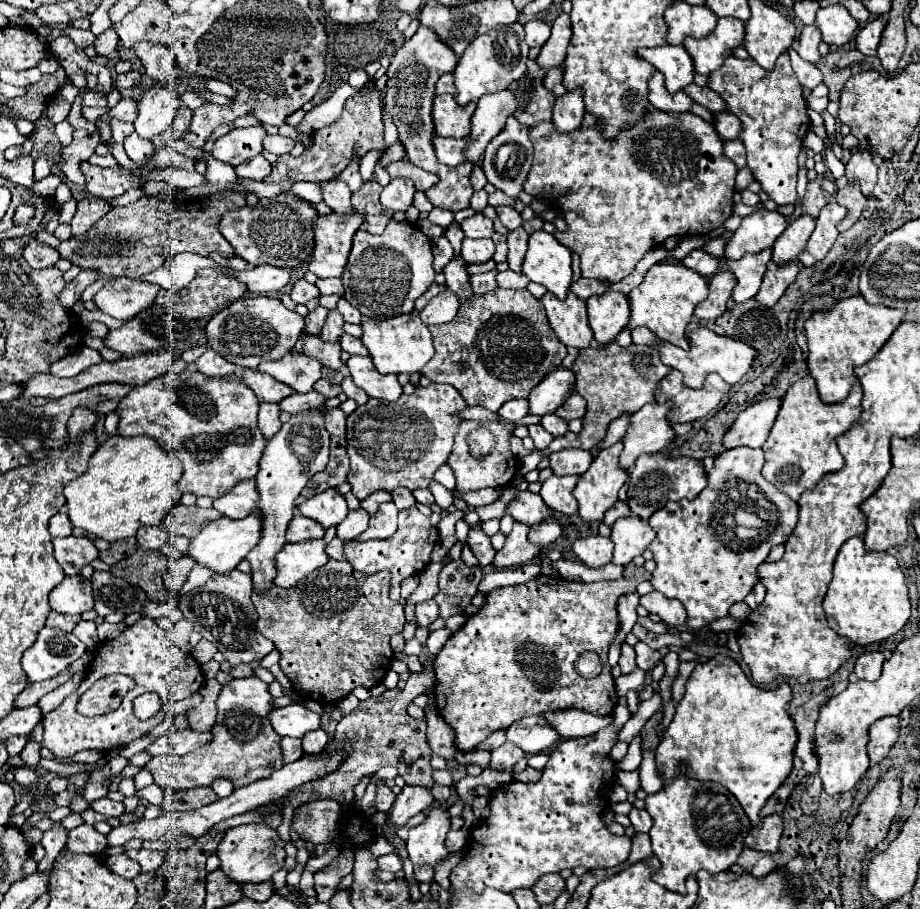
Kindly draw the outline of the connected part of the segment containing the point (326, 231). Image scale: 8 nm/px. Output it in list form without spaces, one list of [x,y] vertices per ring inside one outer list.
[[[355,210],[351,216],[339,216],[337,212],[331,212],[329,216],[317,216],[317,222],[313,226],[315,248],[307,266],[317,278],[343,274],[353,236],[363,220],[365,218]]]

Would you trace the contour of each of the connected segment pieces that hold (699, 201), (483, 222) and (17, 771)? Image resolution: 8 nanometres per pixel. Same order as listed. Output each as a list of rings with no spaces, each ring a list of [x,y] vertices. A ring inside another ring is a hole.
[[[653,108],[637,128],[621,130],[615,140],[607,140],[599,124],[579,126],[573,132],[561,134],[553,122],[531,126],[529,138],[535,154],[523,188],[549,206],[555,200],[557,210],[563,212],[567,230],[555,232],[553,236],[579,256],[583,278],[619,282],[635,268],[645,252],[661,246],[671,234],[703,236],[733,214],[737,166],[729,158],[723,158],[723,142],[715,134],[713,124],[691,112],[669,114]]]
[[[481,212],[461,222],[461,230],[467,238],[491,238],[493,236],[493,220],[485,218]]]
[[[19,766],[19,768],[13,768],[13,774],[15,774],[15,780],[21,784],[21,786],[35,786],[39,782],[39,776],[35,770],[27,768],[27,766]]]

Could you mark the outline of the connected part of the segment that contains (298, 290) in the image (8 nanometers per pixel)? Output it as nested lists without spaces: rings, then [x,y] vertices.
[[[297,280],[293,286],[291,286],[291,292],[289,292],[291,300],[297,302],[297,304],[307,304],[311,298],[319,296],[319,288],[315,284],[309,284],[305,280]]]

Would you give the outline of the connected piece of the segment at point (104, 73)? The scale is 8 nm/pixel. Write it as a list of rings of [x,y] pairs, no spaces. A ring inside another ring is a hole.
[[[101,66],[99,74],[97,74],[97,86],[93,88],[93,92],[99,92],[101,96],[107,96],[111,88],[113,88],[111,72],[109,72],[109,68],[107,68],[107,66]]]

